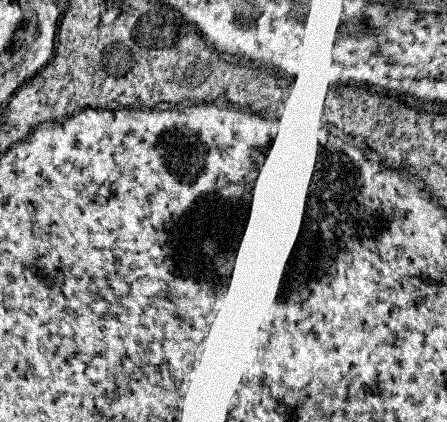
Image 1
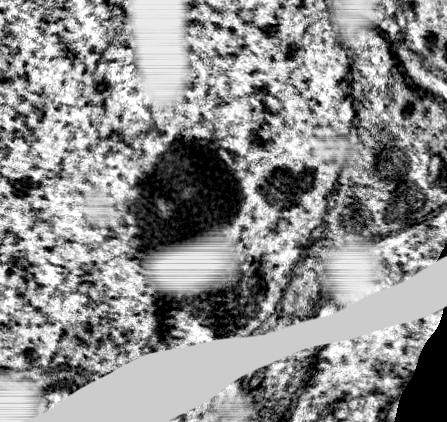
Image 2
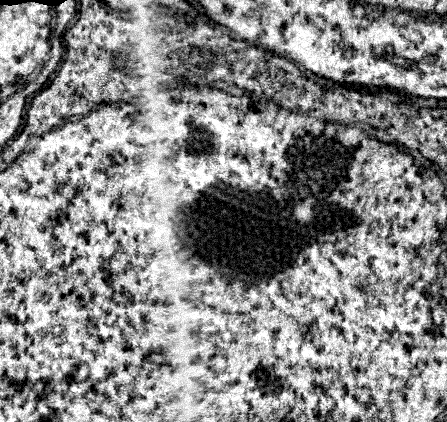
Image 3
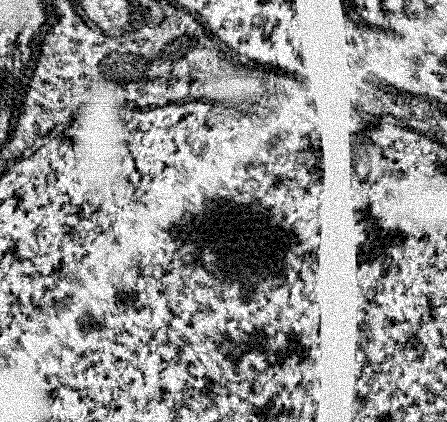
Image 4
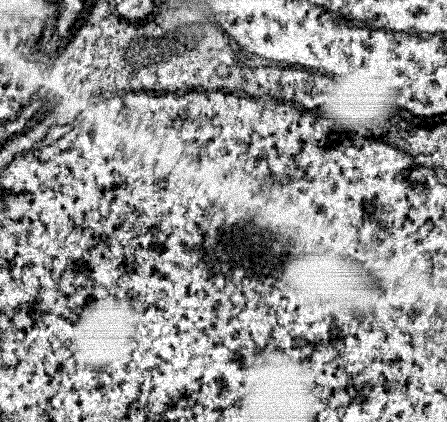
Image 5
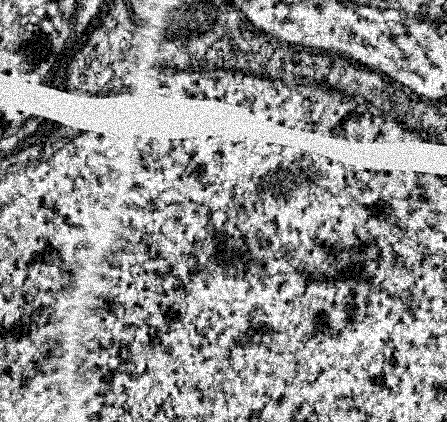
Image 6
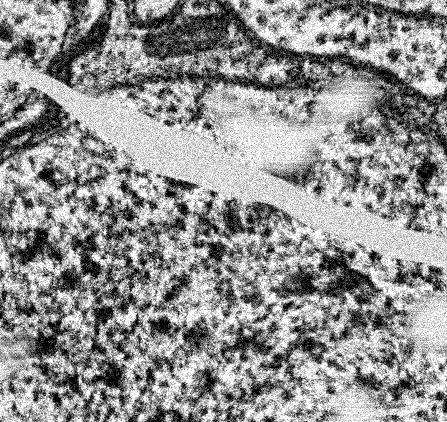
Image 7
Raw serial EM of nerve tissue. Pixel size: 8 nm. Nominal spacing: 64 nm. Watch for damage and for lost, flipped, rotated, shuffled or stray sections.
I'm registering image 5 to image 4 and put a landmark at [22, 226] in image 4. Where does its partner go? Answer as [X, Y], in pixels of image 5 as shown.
[35, 224]

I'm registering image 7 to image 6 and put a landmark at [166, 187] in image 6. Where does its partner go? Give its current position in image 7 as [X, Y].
[163, 196]

